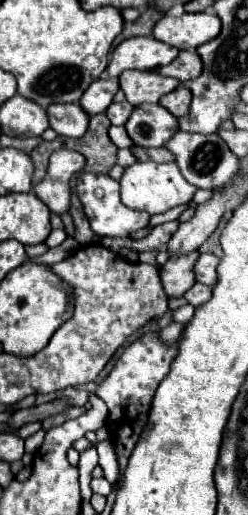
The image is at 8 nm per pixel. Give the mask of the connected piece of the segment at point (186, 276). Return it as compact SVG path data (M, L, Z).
M199 251L171 257L161 267L159 275L161 275L161 283L163 283L167 297L181 297L189 287L193 287L193 283L195 283L193 265L195 265L197 257L199 257Z

